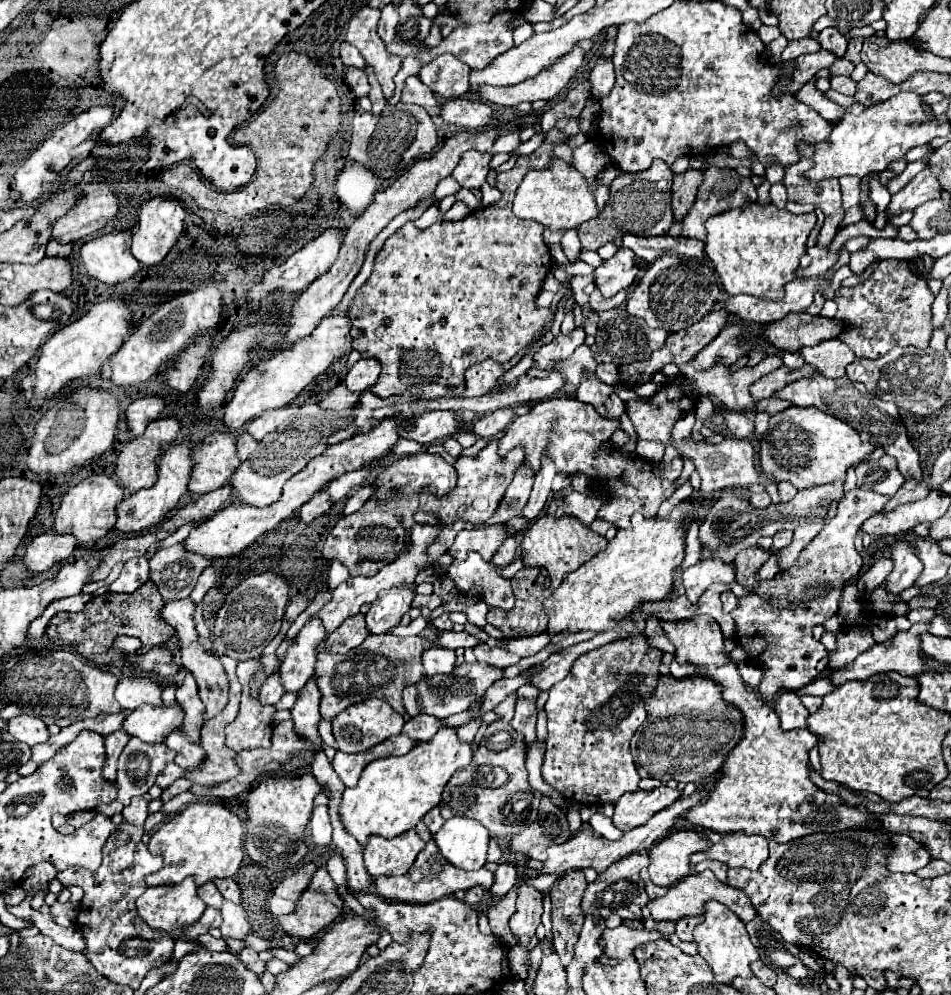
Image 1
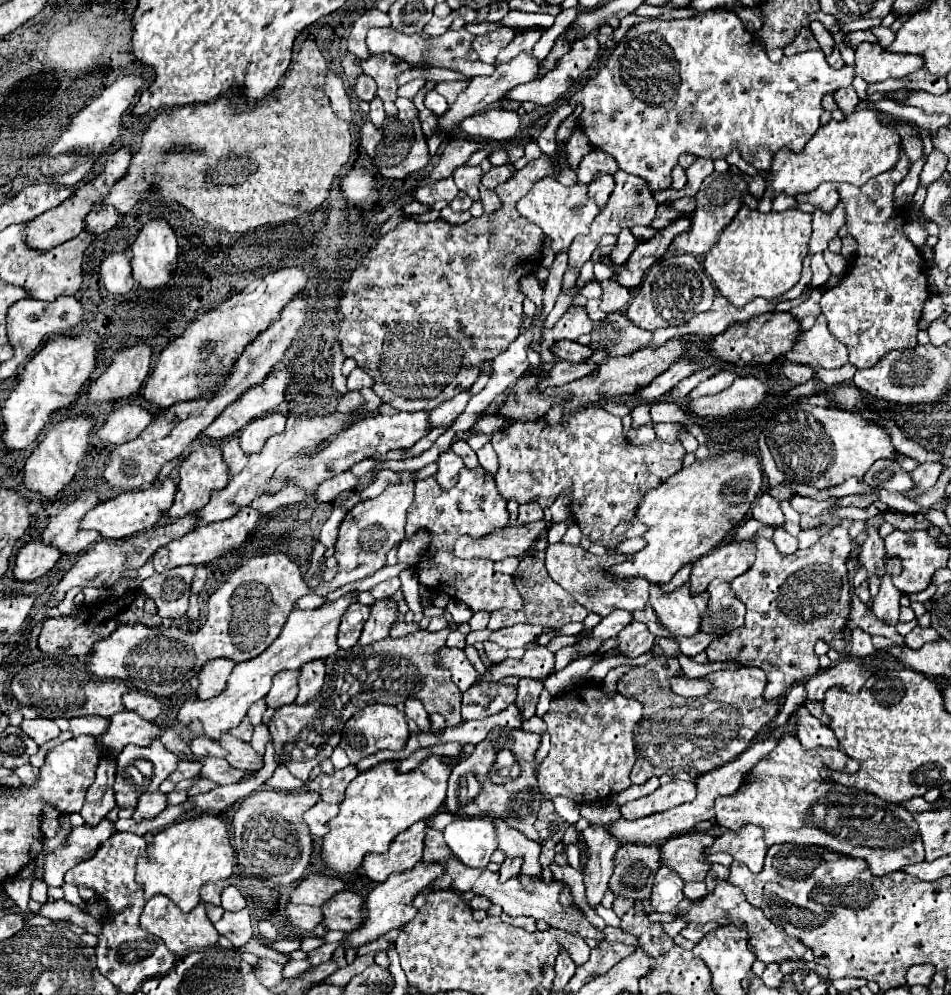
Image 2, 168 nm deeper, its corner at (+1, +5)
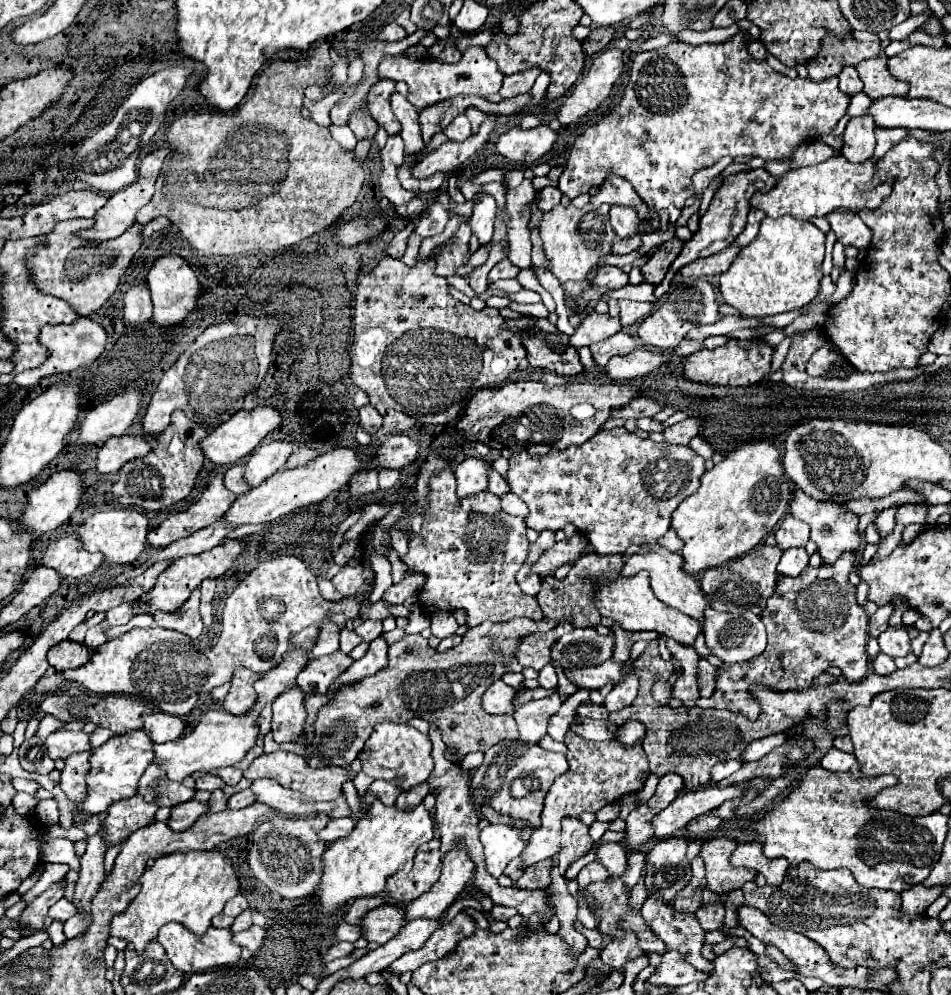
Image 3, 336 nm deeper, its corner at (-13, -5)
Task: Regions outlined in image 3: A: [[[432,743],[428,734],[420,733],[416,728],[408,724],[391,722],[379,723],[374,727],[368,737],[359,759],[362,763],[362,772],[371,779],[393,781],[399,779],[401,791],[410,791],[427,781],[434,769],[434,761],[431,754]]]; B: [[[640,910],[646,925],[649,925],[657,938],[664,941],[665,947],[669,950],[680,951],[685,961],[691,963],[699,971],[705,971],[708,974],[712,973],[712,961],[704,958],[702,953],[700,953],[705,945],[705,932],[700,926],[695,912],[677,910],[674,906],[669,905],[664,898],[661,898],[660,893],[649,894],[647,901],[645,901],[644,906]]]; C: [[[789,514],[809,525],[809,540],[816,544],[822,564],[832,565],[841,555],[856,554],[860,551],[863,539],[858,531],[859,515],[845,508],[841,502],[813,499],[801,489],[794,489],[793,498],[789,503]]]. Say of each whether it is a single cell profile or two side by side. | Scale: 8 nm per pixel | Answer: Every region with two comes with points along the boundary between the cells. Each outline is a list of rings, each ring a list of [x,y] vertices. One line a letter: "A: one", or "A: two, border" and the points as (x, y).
A: one
B: one
C: one

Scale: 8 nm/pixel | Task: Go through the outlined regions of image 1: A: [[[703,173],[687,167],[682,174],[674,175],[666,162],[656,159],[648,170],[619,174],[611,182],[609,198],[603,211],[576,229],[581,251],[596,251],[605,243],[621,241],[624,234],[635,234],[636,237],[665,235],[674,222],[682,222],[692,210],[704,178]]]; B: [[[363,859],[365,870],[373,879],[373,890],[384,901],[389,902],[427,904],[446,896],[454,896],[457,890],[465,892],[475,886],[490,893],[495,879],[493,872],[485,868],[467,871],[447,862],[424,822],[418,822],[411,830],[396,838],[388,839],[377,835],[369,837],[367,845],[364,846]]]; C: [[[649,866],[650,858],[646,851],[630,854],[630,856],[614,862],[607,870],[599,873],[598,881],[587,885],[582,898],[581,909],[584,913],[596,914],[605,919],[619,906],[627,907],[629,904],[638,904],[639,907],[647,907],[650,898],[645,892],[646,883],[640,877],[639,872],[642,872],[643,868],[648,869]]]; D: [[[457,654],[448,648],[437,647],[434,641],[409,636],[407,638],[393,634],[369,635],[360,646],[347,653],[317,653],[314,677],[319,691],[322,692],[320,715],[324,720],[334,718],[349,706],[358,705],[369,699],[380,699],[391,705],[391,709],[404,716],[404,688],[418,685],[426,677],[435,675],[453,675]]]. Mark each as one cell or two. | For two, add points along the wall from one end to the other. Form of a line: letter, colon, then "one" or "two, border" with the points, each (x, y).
A: two, border (674, 175), (670, 186), (670, 207), (674, 221)
B: two, border (432, 839), (418, 853), (405, 873), (382, 875), (373, 879)
C: one
D: two, border (434, 645), (421, 655), (421, 663), (426, 676)

